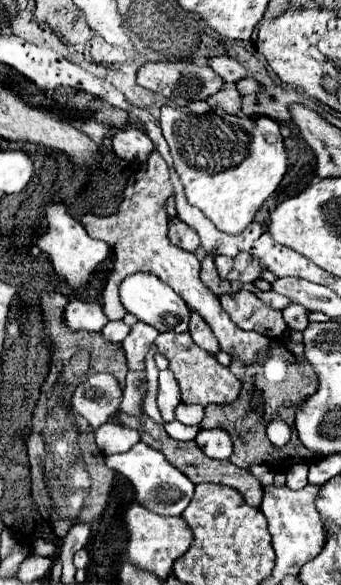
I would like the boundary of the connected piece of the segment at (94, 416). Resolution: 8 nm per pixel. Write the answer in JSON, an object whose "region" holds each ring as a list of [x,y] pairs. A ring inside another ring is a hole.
{"region":[[[95,373],[85,379],[73,393],[71,407],[83,415],[91,427],[101,427],[117,415],[121,403],[121,387],[109,373]]]}

